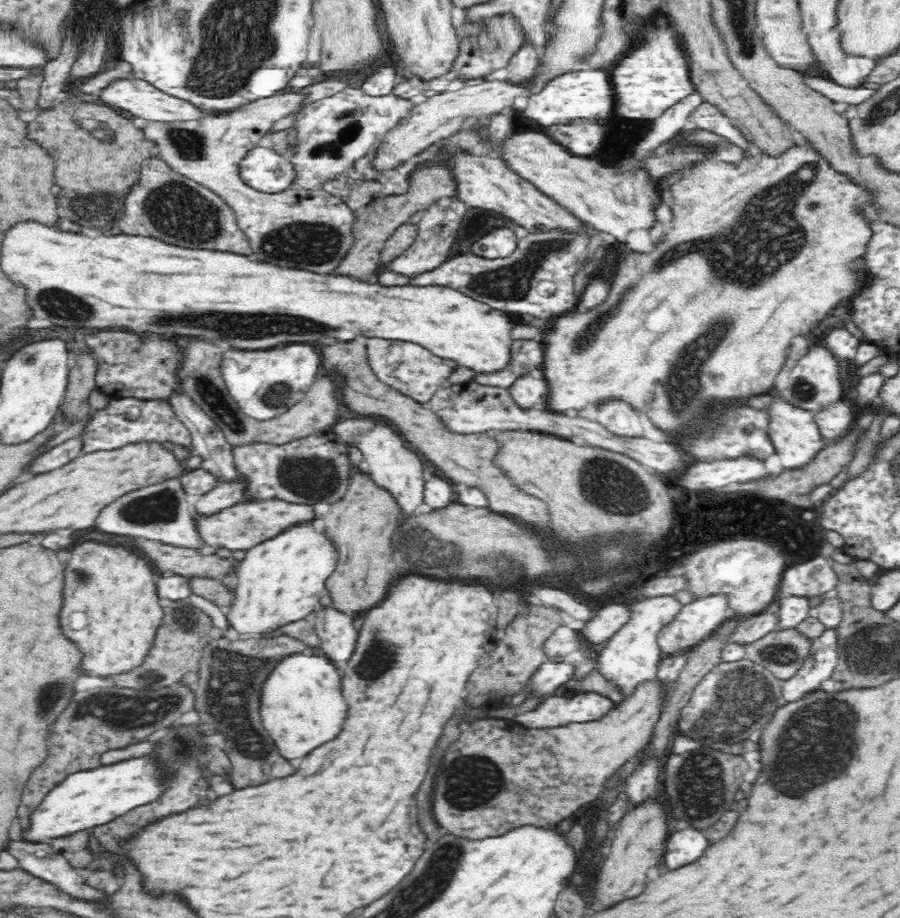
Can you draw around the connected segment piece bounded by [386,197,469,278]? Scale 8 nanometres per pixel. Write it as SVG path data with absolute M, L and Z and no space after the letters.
M441 198L432 208L423 212L420 222L417 224L418 234L416 241L412 246L406 249L398 258L389 262L386 270L396 272L408 278L414 277L417 274L425 273L426 271L434 270L443 262L446 262L450 249L456 241L458 234L458 226L464 220L468 206L459 200L459 198Z

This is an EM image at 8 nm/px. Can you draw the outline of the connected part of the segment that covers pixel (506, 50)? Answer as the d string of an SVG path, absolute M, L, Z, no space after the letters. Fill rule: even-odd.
M506 13L485 19L479 27L468 29L459 43L458 56L454 60L450 77L464 82L481 80L498 68L509 65L510 59L526 44L526 32L519 18Z

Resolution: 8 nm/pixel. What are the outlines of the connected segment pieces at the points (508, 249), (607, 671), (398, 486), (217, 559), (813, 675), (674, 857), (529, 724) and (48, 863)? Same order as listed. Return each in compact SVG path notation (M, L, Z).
M496 228L472 244L472 253L482 258L506 258L518 248L516 234L510 228Z
M658 595L644 598L637 603L630 604L630 618L628 622L606 641L606 646L597 659L597 672L612 682L620 690L622 697L629 697L640 684L656 682L662 651L659 648L657 634L669 622L672 622L683 607L674 595Z
M362 422L364 424L364 464L370 465L367 470L368 475L376 485L390 491L394 501L400 507L399 514L413 515L420 513L425 508L425 484L424 465L420 458L410 451L404 440L392 432L386 424L382 424L382 430L374 430L372 422Z
M134 538L132 542L142 550L160 572L182 575L183 577L200 577L222 579L224 574L232 570L232 562L226 558L198 549L177 547L152 539Z
M834 628L826 629L811 641L810 653L800 671L784 681L782 695L788 702L802 700L810 692L818 691L822 682L833 676L839 659L837 633Z
M686 828L682 832L670 834L665 845L664 862L668 870L676 870L678 866L696 862L704 854L706 838L700 830Z
M584 692L572 697L554 695L539 703L537 709L520 712L513 722L530 729L594 722L602 718L606 704L604 696L596 692Z
M10 840L5 848L17 858L20 868L55 884L70 897L99 902L108 896L85 883L85 874L75 869L69 860L47 842L16 842Z

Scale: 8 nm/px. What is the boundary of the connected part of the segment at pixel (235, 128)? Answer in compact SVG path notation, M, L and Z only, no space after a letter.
M282 92L261 97L238 107L234 112L209 114L199 120L135 121L143 129L146 141L156 143L158 156L174 172L204 186L229 204L238 228L244 232L260 262L274 262L276 266L318 270L318 274L328 274L342 262L354 243L352 224L356 212L352 212L340 197L323 189L305 190L291 186L282 193L262 194L247 186L238 172L239 162L249 150L258 146L260 137L267 134L277 120L294 115L305 99L306 94Z

